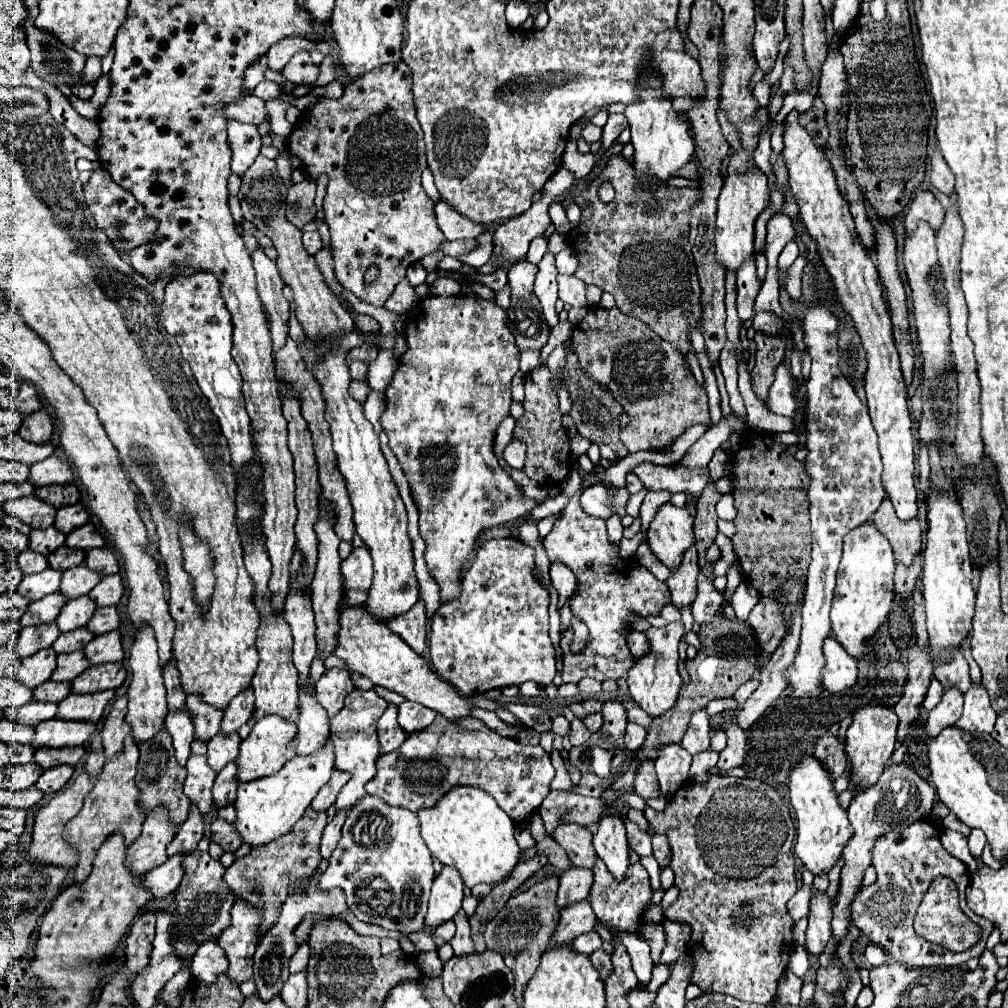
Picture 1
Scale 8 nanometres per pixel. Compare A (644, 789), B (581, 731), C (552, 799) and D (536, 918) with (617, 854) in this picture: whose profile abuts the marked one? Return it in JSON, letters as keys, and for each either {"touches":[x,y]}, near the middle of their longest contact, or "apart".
{"A":"apart","B":"apart","C":{"touches":[608,813]},"D":"apart"}

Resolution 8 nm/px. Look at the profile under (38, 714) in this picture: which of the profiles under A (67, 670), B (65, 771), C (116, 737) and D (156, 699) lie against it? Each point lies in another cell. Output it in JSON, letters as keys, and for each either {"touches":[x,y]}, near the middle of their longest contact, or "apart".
{"A":"apart","B":"apart","C":"apart","D":"apart"}

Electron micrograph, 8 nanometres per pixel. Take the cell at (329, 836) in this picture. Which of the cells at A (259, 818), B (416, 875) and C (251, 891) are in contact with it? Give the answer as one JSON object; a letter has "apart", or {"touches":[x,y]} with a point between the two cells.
{"A":"apart","B":{"touches":[340,835]},"C":{"touches":[320,841]}}

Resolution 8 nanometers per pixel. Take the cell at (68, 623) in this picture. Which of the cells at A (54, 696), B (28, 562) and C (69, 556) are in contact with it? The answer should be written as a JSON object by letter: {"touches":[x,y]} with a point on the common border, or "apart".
{"A":"apart","B":"apart","C":"apart"}

